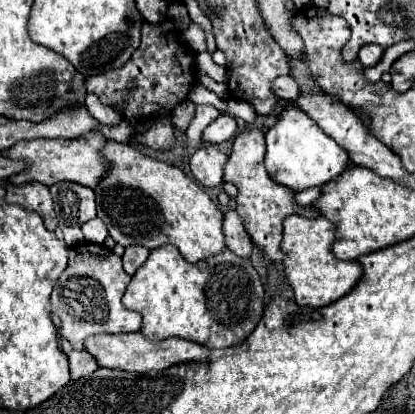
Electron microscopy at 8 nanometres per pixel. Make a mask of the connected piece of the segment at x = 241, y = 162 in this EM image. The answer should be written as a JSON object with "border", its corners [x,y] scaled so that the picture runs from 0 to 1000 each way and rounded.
{"border":[[[595,312],[571,321],[566,341],[561,341],[561,365],[557,379],[542,399],[542,423],[537,432],[571,447],[576,471],[571,471],[571,514],[586,529],[586,543],[595,553],[595,563],[605,568],[605,577],[624,592],[624,601],[663,635],[663,645],[672,655],[682,655],[682,611],[672,601],[672,587],[682,577],[682,529],[692,519],[720,514],[735,524],[769,524],[764,505],[754,500],[725,500],[706,486],[706,461],[696,461],[682,447],[667,447],[639,413],[634,399],[634,379],[639,379],[639,326],[629,312]]]}

